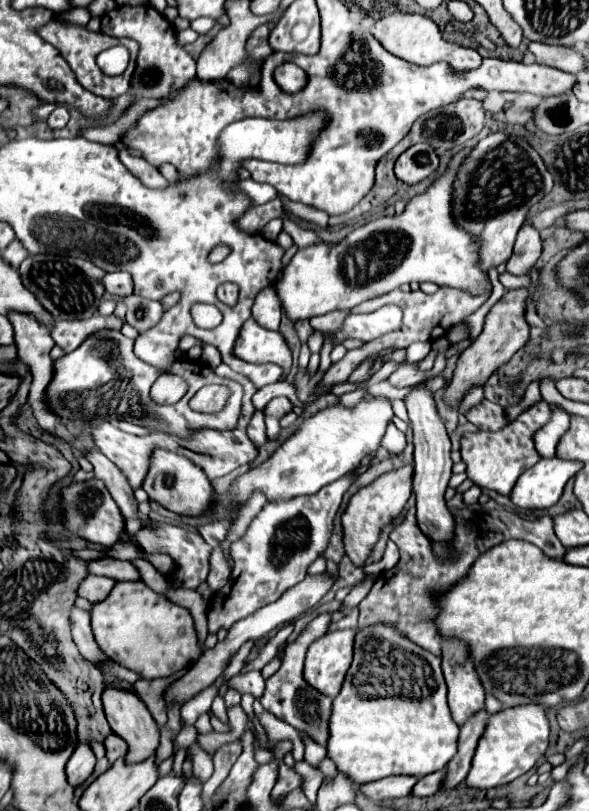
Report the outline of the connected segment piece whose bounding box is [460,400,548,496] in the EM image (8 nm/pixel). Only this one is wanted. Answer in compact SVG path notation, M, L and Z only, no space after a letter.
M540 400L538 404L526 408L514 422L506 424L498 432L466 432L460 438L460 454L466 464L468 480L472 480L480 488L508 496L518 476L540 460L540 456L536 456L536 448L532 448L532 432L536 432L536 428L540 428L544 420L548 420L548 402Z

